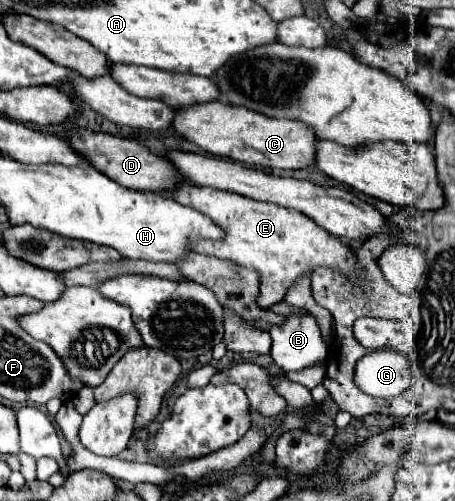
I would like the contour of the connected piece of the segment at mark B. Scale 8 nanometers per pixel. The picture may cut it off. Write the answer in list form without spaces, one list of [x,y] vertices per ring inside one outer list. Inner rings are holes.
[[[308,312],[288,314],[284,324],[274,324],[270,328],[270,336],[270,356],[278,368],[284,368],[286,372],[304,370],[314,362],[324,360],[328,354],[318,324]]]

